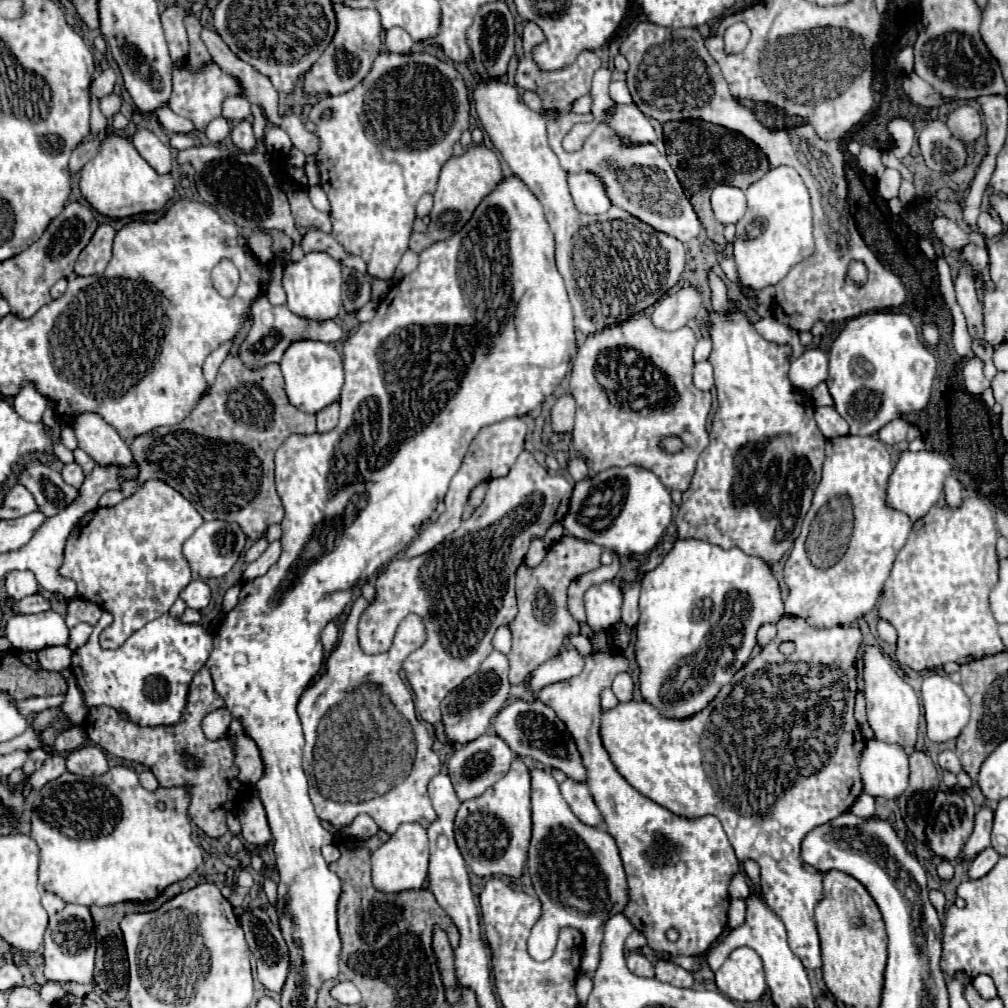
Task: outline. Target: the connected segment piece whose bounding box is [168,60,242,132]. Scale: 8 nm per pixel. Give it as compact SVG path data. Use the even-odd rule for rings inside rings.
M176 60L174 70L172 70L172 78L174 78L174 94L172 94L170 102L168 102L168 106L176 114L192 120L196 130L200 130L200 132L206 130L208 122L212 122L214 118L220 116L222 102L228 96L238 96L242 92L242 88L234 88L234 76L222 72L214 62L206 64L200 72L194 72L186 64L186 60Z

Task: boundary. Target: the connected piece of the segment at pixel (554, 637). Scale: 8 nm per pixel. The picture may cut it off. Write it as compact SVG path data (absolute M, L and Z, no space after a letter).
M562 536L546 554L544 562L536 568L526 568L524 564L516 572L516 596L518 596L518 616L510 624L512 630L512 650L510 660L510 682L522 684L524 678L546 660L560 652L560 646L568 634L578 630L578 622L568 614L566 590L574 578L592 572L602 566L602 548L594 542L580 540L574 536Z

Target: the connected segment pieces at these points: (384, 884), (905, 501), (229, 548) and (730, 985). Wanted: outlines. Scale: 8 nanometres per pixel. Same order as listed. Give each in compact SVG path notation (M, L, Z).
M402 824L388 842L372 854L372 882L378 890L400 892L422 888L428 872L428 836L420 824Z
M906 450L900 454L900 460L888 478L886 504L894 510L904 512L912 522L916 522L918 518L928 514L928 510L938 502L944 488L944 478L950 472L952 472L950 462L942 454L930 452L930 450L922 450L922 452Z
M214 520L214 522L204 522L184 544L182 552L184 558L190 564L190 570L202 578L212 578L212 576L224 576L230 572L230 568L236 564L242 548L246 544L246 536L240 530L240 526Z
M736 948L716 970L718 990L734 1002L756 1002L766 990L760 956L748 948Z

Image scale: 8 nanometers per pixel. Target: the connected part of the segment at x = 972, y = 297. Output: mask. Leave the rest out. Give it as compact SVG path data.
M960 264L960 276L954 282L956 288L956 300L964 310L968 332L972 338L982 340L984 338L984 322L982 322L982 302L976 292L976 280L972 276L972 270L964 264Z

